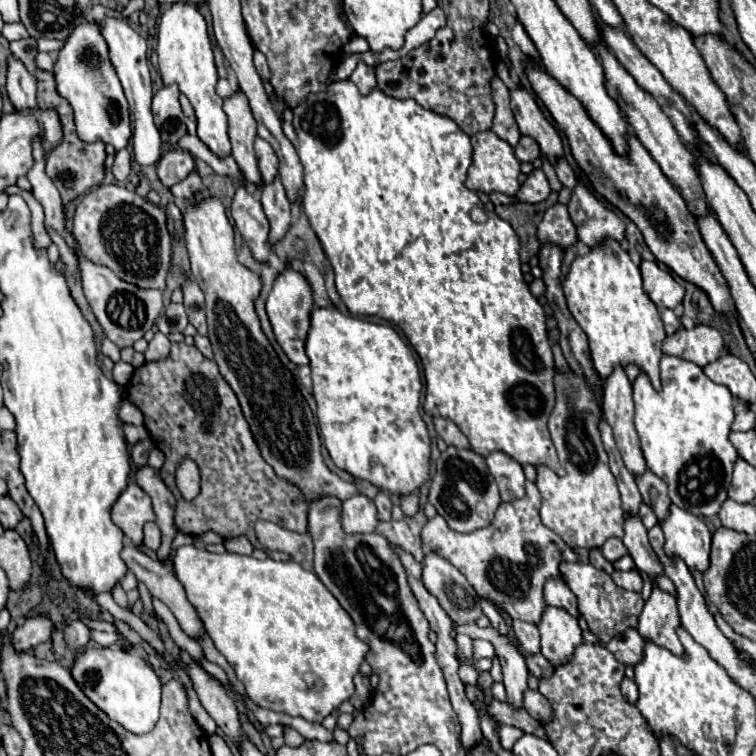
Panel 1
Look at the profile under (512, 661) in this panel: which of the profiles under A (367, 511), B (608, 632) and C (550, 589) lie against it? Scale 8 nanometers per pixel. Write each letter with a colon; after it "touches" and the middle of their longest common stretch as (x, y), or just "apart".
A: apart
B: apart
C: apart

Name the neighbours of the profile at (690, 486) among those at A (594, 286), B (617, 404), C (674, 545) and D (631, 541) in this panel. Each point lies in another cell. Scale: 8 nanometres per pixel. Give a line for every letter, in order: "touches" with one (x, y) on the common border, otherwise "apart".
A: touches (659, 376)
B: touches (634, 426)
C: touches (687, 511)
D: apart

